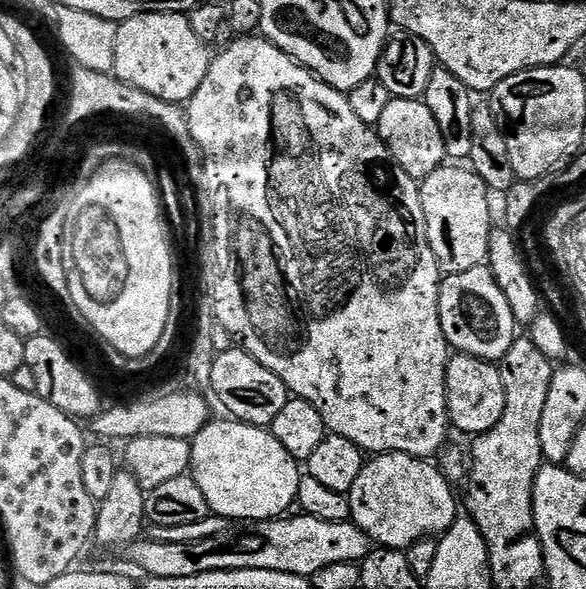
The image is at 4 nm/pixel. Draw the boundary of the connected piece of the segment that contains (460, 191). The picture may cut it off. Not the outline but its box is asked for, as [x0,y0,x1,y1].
[419,166,494,274]

